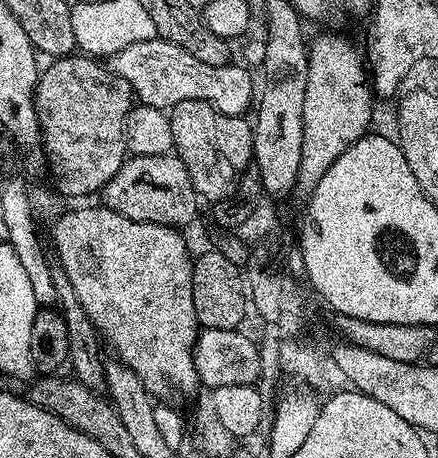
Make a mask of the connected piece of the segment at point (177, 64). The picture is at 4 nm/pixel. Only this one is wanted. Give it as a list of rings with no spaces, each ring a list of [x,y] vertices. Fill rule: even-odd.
[[[166,39],[136,41],[109,56],[108,66],[113,75],[128,81],[135,96],[148,107],[169,109],[180,101],[204,101],[225,115],[245,116],[256,99],[256,83],[250,80],[251,72],[245,66],[204,65],[204,61],[196,61],[192,53]]]

